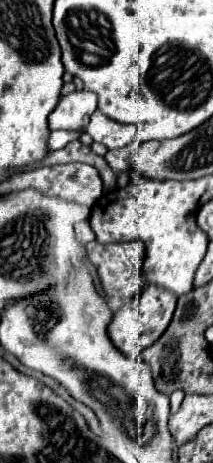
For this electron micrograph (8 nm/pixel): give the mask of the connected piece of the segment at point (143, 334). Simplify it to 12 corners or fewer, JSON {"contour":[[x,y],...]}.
{"contour":[[148,285],[122,305],[108,335],[138,357],[166,331],[176,295]]}

